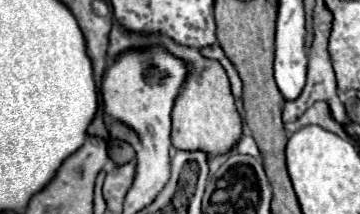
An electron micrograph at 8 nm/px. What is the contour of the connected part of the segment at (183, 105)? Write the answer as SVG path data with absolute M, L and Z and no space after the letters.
M159 33L159 41L171 55L185 59L187 63L193 65L193 73L187 77L171 115L173 147L181 151L203 151L209 161L229 153L235 147L235 143L241 141L243 137L243 117L239 115L235 107L235 97L231 93L231 85L229 85L225 69L219 65L219 61L205 59L199 55L197 49L179 45L163 33Z

